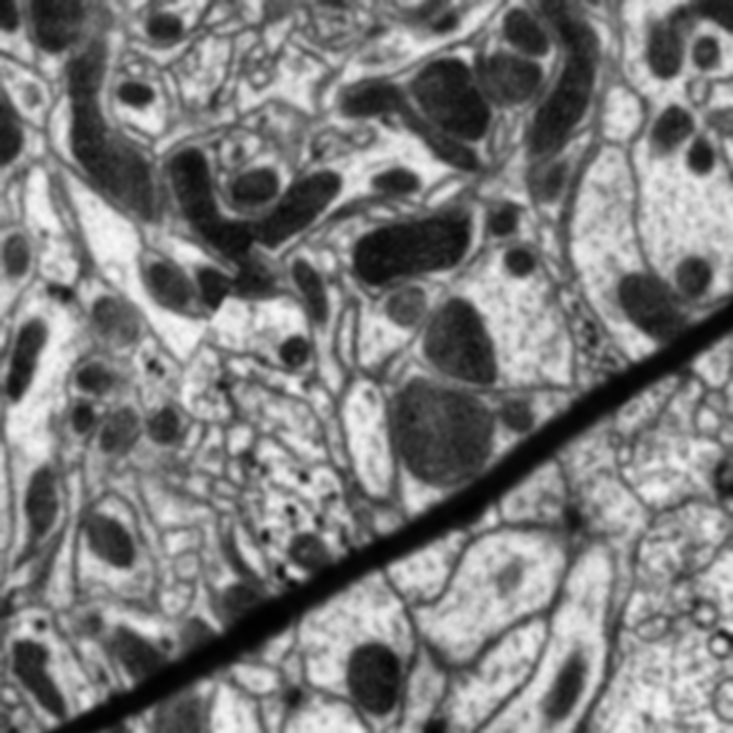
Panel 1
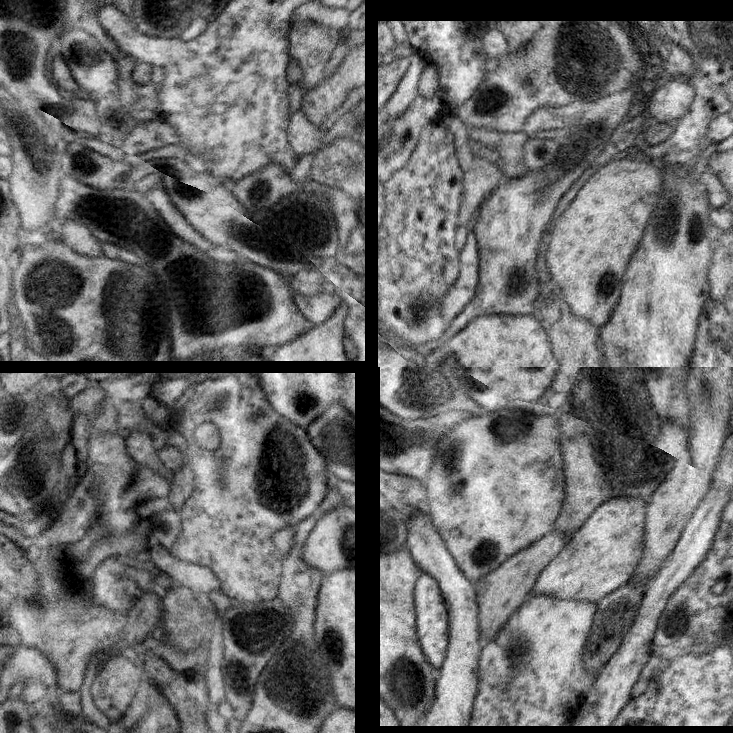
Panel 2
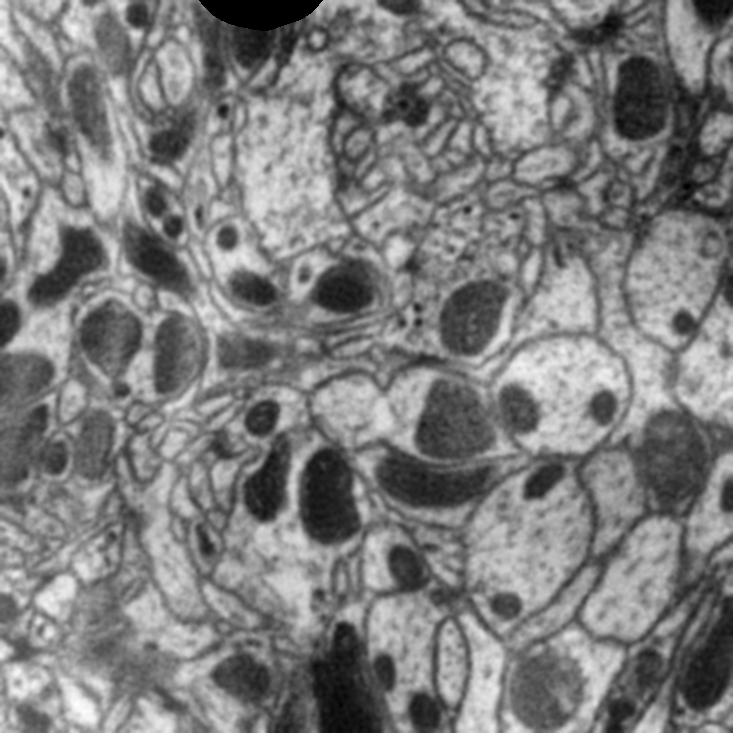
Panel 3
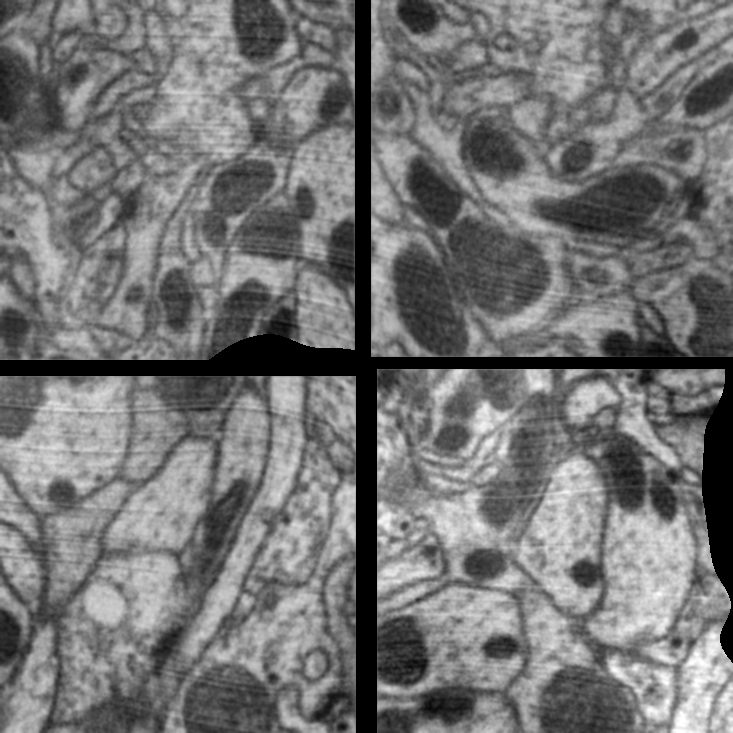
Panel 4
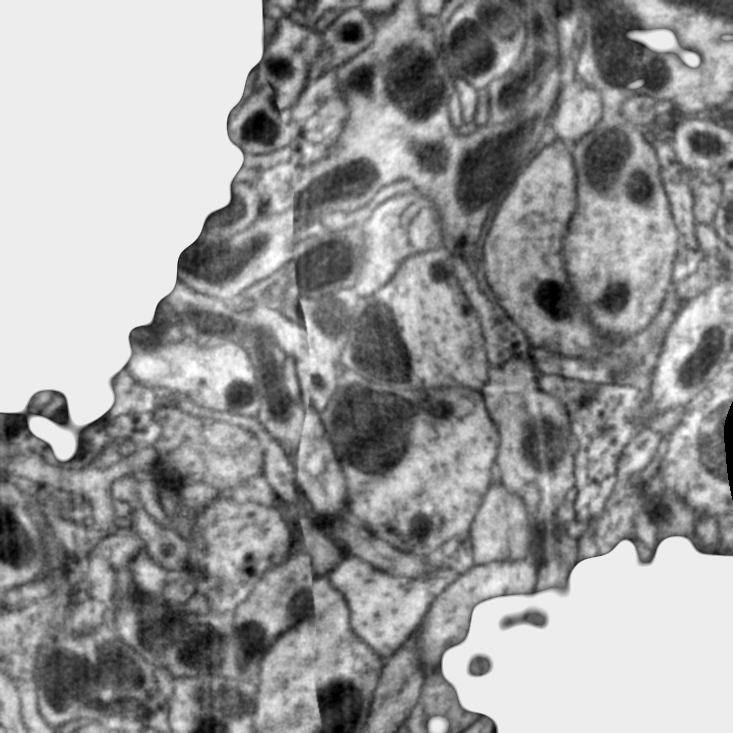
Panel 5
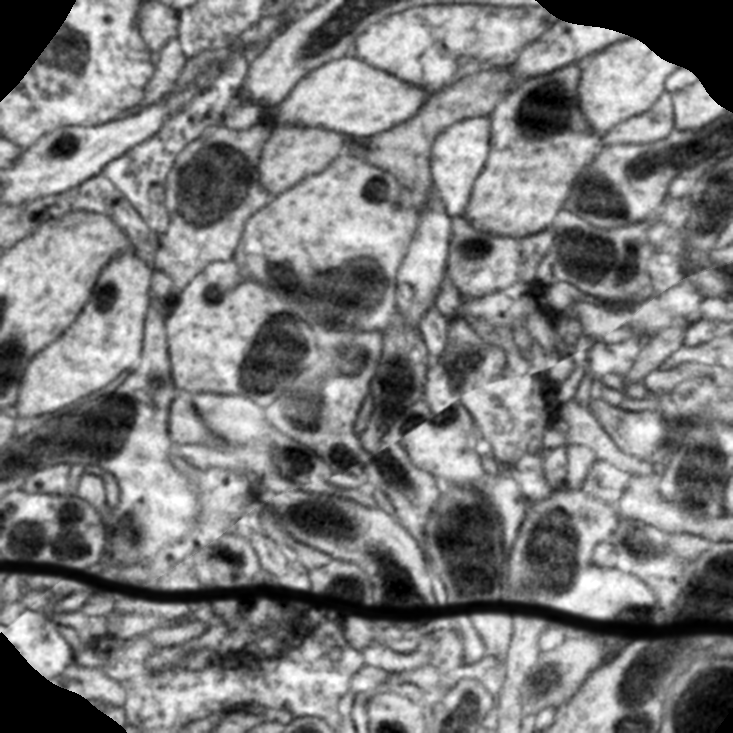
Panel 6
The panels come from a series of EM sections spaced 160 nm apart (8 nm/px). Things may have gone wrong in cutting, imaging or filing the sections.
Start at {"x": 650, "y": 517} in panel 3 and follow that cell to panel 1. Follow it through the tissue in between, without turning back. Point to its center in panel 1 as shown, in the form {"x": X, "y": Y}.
{"x": 456, "y": 629}

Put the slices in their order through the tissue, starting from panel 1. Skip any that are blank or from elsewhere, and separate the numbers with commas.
1, 5, 6, 4, 2, 3

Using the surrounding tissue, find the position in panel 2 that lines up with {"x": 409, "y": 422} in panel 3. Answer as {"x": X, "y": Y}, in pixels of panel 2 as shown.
{"x": 389, "y": 382}

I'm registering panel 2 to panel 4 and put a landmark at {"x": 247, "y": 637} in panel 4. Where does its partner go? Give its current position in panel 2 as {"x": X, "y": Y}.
{"x": 664, "y": 691}

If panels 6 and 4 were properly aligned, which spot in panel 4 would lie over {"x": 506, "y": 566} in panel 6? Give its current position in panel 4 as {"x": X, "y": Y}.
{"x": 451, "y": 269}

